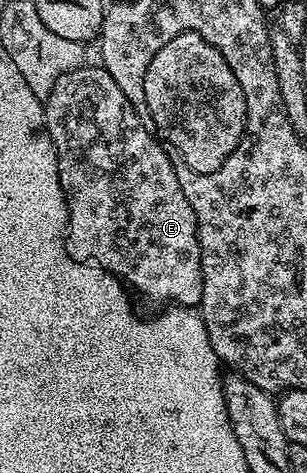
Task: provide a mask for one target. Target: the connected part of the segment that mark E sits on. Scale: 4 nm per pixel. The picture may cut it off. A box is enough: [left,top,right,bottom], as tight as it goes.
[44,63,202,307]

